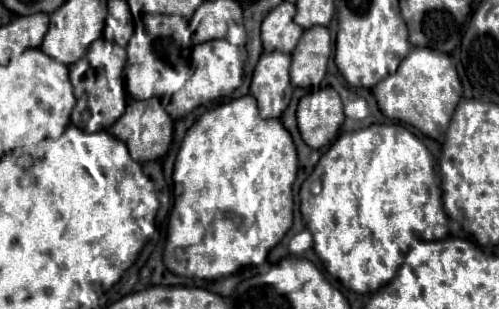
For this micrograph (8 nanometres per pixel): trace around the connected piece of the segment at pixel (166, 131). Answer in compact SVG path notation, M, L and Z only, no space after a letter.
M148 99L148 101L128 103L126 113L110 127L110 133L128 145L134 161L146 163L146 161L156 161L160 157L164 157L164 153L168 151L170 141L172 141L172 127L174 127L174 121L164 111L160 101Z

